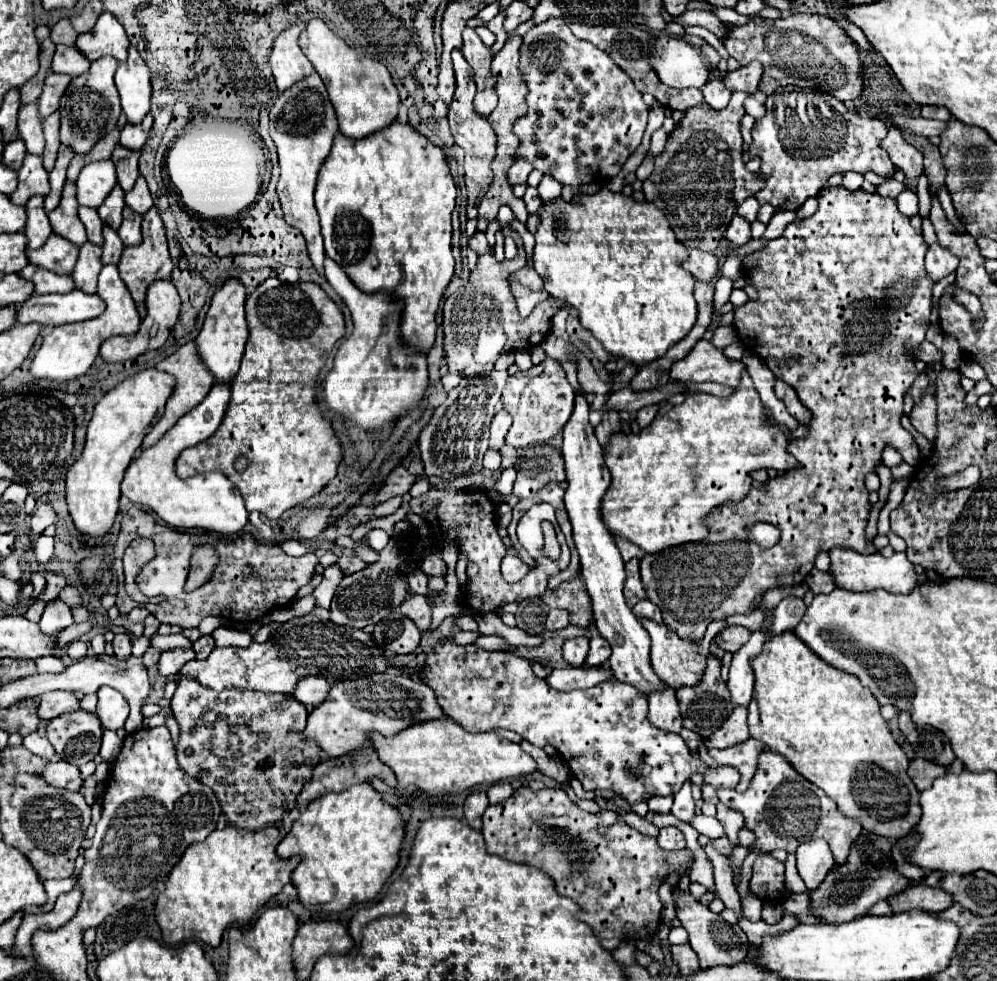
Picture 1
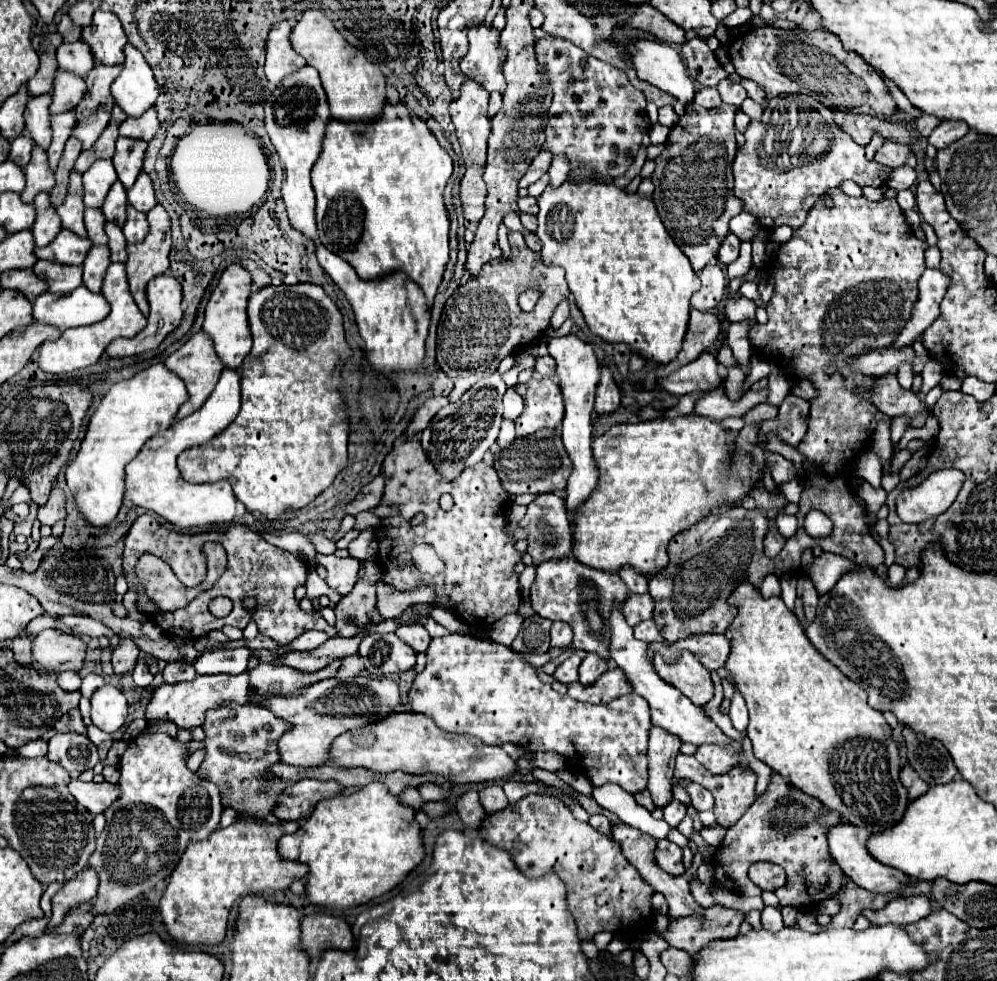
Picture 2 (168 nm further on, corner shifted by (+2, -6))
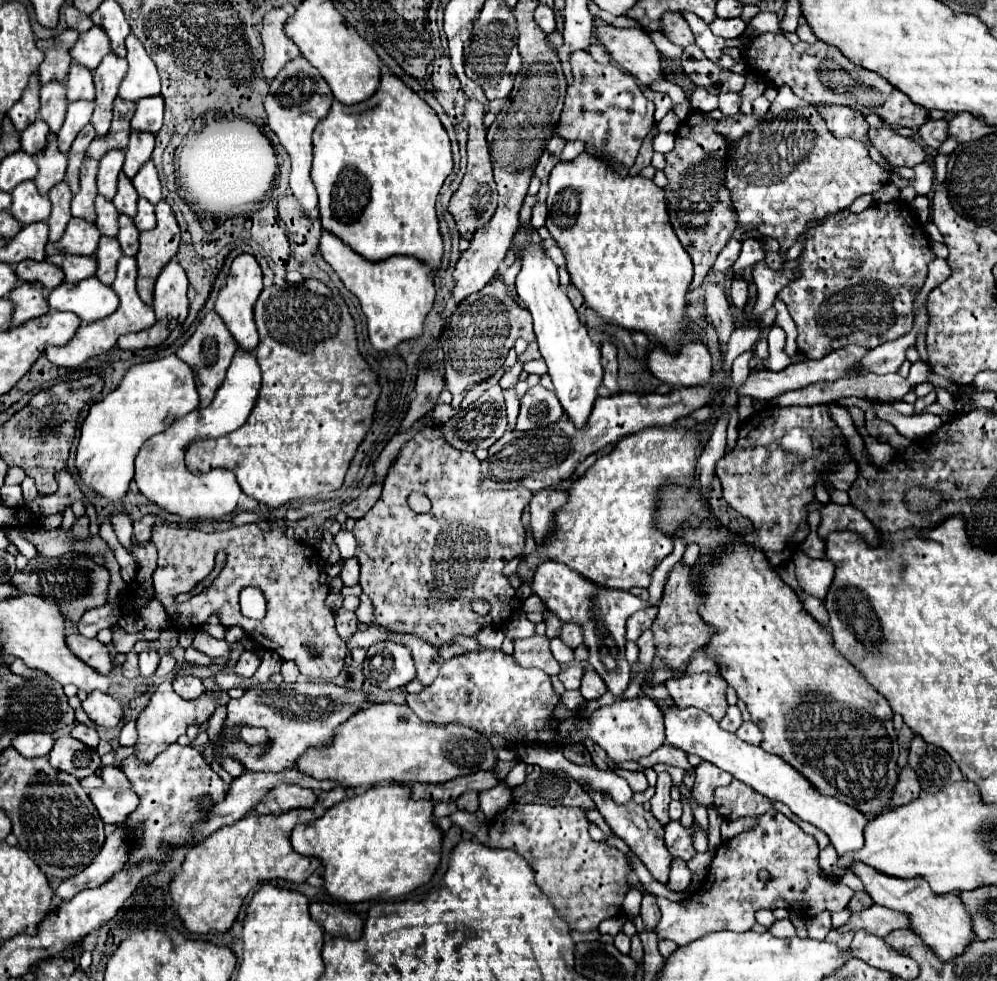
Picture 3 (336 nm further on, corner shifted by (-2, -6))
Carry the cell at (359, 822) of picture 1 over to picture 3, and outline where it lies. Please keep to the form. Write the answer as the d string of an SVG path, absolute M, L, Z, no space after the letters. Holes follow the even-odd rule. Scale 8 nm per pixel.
M376 785L360 795L354 795L330 807L316 821L296 825L296 829L292 831L292 847L300 855L314 855L322 859L324 887L332 897L346 903L360 903L368 899L394 899L428 883L440 865L442 829L438 827L432 811L434 801L412 799L412 789L408 785Z

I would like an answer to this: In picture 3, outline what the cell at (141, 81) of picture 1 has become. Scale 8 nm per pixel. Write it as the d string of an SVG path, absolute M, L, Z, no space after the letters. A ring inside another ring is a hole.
M128 35L126 49L128 49L126 59L130 63L130 69L120 85L118 95L128 101L138 101L142 97L160 95L160 77L158 77L156 65L152 63L140 39L136 39L134 35Z

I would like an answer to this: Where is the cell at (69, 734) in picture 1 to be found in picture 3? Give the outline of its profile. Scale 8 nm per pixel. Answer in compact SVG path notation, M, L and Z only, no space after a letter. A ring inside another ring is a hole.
M70 735L54 741L54 747L48 753L48 759L54 769L70 773L76 779L84 779L88 775L94 775L100 765L98 753L88 749L84 743L76 741Z

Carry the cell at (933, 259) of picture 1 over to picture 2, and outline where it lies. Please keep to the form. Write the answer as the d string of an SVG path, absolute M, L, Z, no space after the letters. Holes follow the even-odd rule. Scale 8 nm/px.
M926 269L918 281L918 301L912 309L912 321L900 331L900 337L892 345L912 345L918 335L922 335L940 313L940 303L950 285L950 277L940 269Z

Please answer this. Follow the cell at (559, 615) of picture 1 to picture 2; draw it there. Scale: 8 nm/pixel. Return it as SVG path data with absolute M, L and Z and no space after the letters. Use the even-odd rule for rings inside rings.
M554 621L550 629L550 645L552 647L568 647L572 643L572 629L564 621Z

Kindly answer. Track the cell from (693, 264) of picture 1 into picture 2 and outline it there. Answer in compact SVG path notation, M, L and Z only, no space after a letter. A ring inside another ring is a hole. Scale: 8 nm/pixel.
M706 265L698 273L702 287L692 295L692 307L696 309L714 309L724 299L726 293L726 275L720 265Z

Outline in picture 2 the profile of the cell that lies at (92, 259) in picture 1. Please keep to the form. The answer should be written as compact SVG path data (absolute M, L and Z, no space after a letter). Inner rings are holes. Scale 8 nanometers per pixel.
M92 247L84 259L84 285L92 291L92 293L100 293L102 287L102 279L104 273L110 265L110 257L108 257L108 247Z

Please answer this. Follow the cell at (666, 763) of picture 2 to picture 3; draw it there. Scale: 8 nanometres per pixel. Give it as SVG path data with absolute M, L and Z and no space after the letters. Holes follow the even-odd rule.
M658 773L656 795L650 799L650 803L652 803L652 815L654 815L664 827L670 823L670 817L668 817L670 787L672 787L672 779L670 779L670 775L668 775L668 773Z

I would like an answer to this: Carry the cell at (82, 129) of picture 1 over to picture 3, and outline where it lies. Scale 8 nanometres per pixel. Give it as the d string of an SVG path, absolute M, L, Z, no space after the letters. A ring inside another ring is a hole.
M108 53L100 65L92 71L96 83L96 109L92 115L92 125L96 127L96 137L104 137L112 123L112 103L118 95L118 87L128 71L124 57Z

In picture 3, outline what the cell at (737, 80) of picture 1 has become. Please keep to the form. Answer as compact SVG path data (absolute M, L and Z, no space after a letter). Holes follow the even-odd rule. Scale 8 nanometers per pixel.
M722 93L718 99L718 109L724 113L724 117L734 117L740 111L740 93Z

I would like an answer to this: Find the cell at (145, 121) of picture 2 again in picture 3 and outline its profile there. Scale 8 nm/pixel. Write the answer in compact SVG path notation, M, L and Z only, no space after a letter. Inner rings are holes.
M162 95L144 97L136 103L136 115L132 117L132 129L158 133L162 127L162 115L164 115L164 101Z

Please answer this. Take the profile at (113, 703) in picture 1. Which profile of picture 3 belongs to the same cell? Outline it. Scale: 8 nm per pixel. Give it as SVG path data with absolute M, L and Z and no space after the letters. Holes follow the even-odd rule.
M92 691L84 701L82 701L84 711L88 717L102 727L116 727L118 721L122 719L122 707L120 703L110 697L108 693L102 691Z

